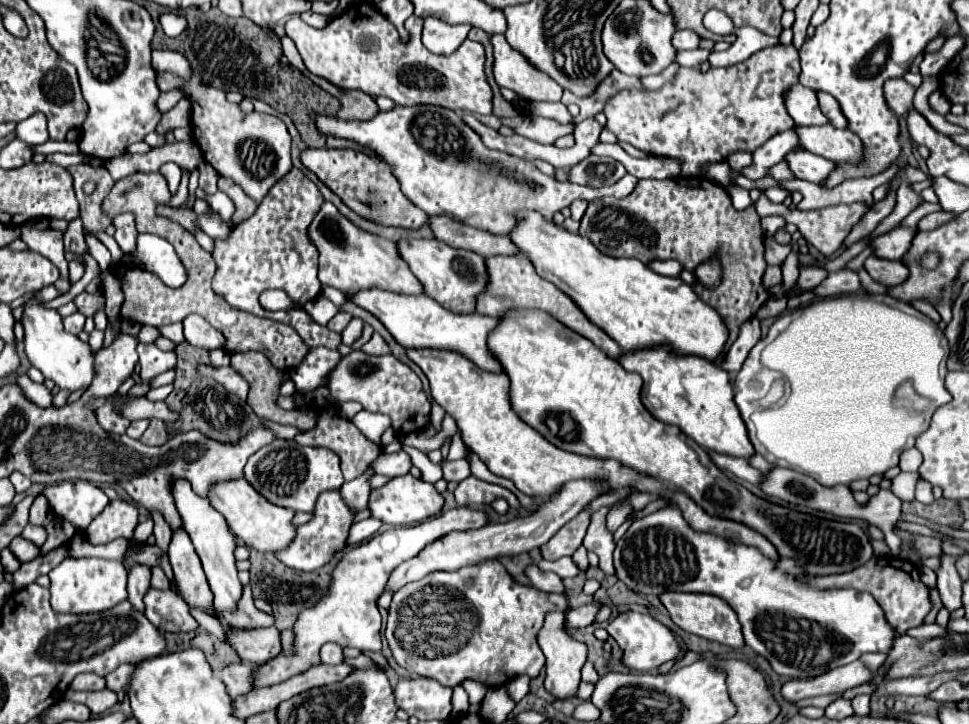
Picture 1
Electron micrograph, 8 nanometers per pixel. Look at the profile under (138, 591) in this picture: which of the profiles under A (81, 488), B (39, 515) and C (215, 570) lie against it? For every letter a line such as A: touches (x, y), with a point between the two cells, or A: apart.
A: apart
B: apart
C: apart

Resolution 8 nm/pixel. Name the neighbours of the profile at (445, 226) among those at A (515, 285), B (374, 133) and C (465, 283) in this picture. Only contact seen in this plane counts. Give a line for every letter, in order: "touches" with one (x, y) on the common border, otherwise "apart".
A: touches (501, 254)
B: touches (468, 225)
C: touches (459, 248)

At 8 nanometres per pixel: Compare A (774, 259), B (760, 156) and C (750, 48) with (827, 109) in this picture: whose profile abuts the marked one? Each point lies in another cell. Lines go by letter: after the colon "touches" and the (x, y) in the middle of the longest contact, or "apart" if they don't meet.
A: apart
B: apart
C: apart

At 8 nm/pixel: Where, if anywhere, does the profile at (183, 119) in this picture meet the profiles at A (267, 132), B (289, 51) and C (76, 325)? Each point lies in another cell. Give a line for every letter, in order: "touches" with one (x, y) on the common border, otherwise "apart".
A: touches (190, 110)
B: apart
C: apart

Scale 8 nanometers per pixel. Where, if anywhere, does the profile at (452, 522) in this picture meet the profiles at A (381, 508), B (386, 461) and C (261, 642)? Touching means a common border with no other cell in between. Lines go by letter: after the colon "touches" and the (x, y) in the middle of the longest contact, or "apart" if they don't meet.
A: touches (414, 524)
B: apart
C: touches (268, 659)

